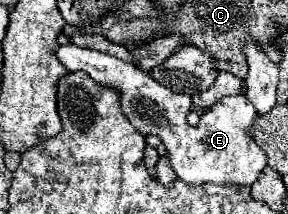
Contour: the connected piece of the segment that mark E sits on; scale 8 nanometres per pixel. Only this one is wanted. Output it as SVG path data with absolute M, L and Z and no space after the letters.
M72 43L60 47L56 55L68 71L82 69L96 83L104 87L112 87L114 91L120 93L122 113L128 117L130 125L144 137L158 135L162 139L170 159L170 167L174 169L180 181L192 187L204 183L246 187L252 185L262 173L262 169L266 167L266 153L256 145L252 137L252 127L258 113L246 95L222 97L214 107L206 109L198 125L190 125L188 123L188 115L192 107L190 95L174 93L172 89L162 87L146 71L136 69L134 65L116 59L108 53L82 49Z

